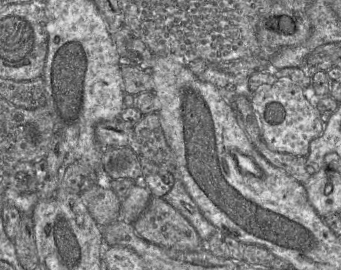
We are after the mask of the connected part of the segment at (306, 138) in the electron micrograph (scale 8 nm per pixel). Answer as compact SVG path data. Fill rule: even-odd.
M278 79L251 94L253 111L259 121L260 135L267 147L279 153L307 157L312 140L325 130L316 106L305 96L305 89L291 81Z

